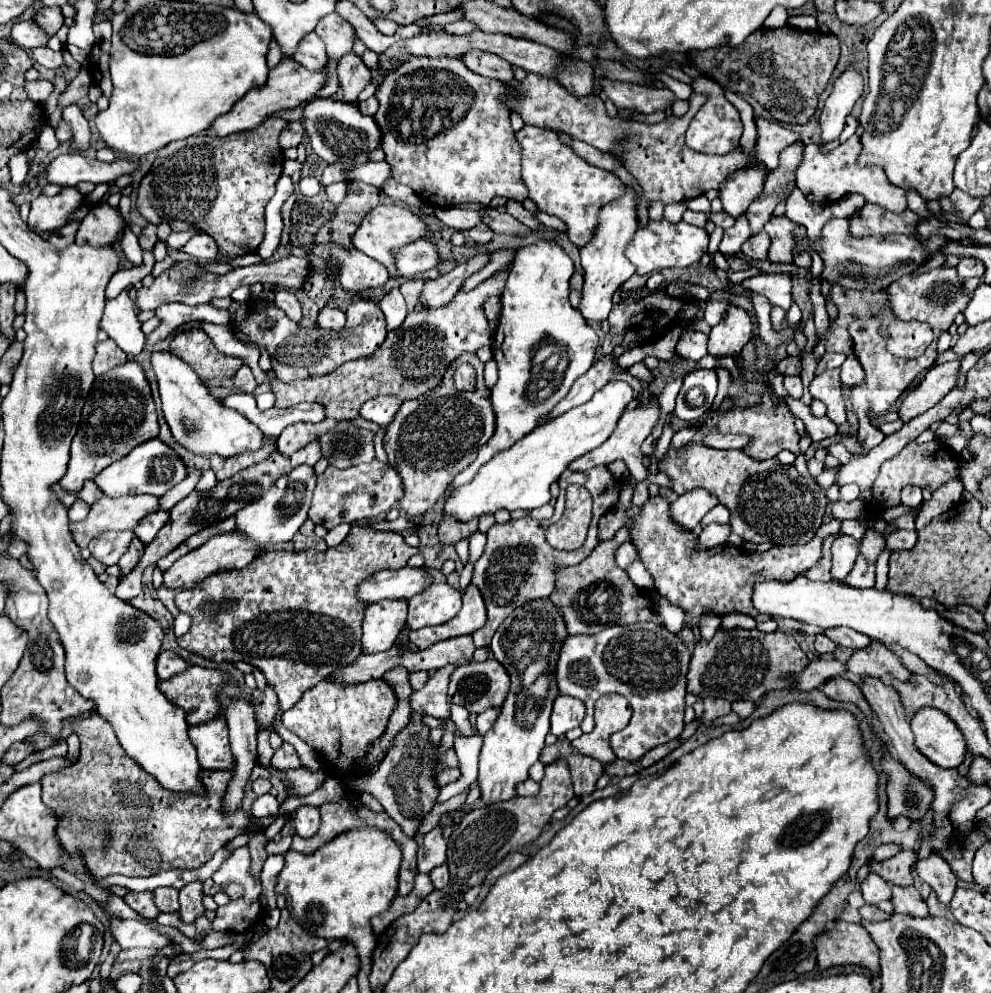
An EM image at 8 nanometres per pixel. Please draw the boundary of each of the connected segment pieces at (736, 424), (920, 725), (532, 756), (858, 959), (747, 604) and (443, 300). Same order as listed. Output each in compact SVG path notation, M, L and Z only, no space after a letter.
M769 388L767 396L763 396L761 400L761 408L745 408L745 410L729 410L727 414L723 414L719 418L719 432L723 434L747 434L751 436L751 444L745 448L745 452L757 460L765 460L765 458L774 458L775 454L779 454L781 450L789 450L795 456L801 452L799 445L800 436L793 426L795 416L791 414L789 408L775 408L775 404L771 404L771 392L773 388Z
M921 708L911 718L911 730L915 734L915 748L923 752L933 764L941 768L957 768L967 750L963 734L935 708Z
M537 598L515 608L493 636L493 656L507 670L511 688L501 704L495 724L483 736L485 740L479 754L479 788L483 806L515 798L515 784L527 780L529 768L539 760L539 752L545 746L545 736L549 732L551 708L559 696L555 670L567 636L565 620L549 598Z
M835 920L835 926L813 940L817 952L817 966L845 966L859 964L879 974L879 952L871 936L861 924L849 924L843 920Z
M649 496L649 500L641 506L641 512L627 518L625 526L629 528L631 542L639 554L639 560L655 578L655 588L661 596L665 596L671 604L677 604L685 610L685 622L691 626L693 620L699 622L705 612L713 610L715 614L727 614L731 610L753 616L757 622L771 620L771 614L761 614L753 608L753 576L757 574L763 580L779 580L791 582L797 576L805 574L821 560L821 544L827 536L841 532L841 522L827 520L815 534L809 544L803 546L773 546L767 552L747 552L737 546L713 546L699 548L697 536L673 522L671 518L671 502L665 496Z
M487 252L473 256L465 264L455 266L449 274L443 274L435 280L427 280L419 294L421 304L425 308L439 308L439 306L447 304L447 300L451 300L451 296L463 288L463 282L487 262L487 256L489 256Z

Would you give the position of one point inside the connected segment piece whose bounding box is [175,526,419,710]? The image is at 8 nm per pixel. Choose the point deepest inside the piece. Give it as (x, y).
(294, 615)

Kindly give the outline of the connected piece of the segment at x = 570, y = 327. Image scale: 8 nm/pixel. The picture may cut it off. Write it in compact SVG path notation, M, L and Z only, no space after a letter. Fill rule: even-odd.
M537 242L533 246L525 246L517 250L517 256L511 264L511 272L507 276L507 284L505 290L501 294L501 316L499 316L499 326L495 330L493 336L493 358L499 366L499 380L497 384L491 388L491 406L495 412L495 432L489 438L489 442L485 446L479 448L475 462L471 462L465 470L461 470L455 480L453 486L465 484L467 480L471 480L471 476L475 476L475 472L487 462L491 460L497 452L509 448L511 444L515 444L515 440L527 436L541 418L545 418L561 398L567 396L567 392L571 390L571 384L583 376L595 362L595 348L597 348L597 334L595 330L583 320L583 316L579 316L579 312L569 304L569 278L573 274L573 262L571 258L563 252L563 248L559 248L555 242ZM541 344L557 344L561 346L561 350L565 352L565 368L561 368L555 372L555 380L547 382L547 398L539 398L539 392L543 392L543 380L531 380L531 368L533 368L533 356L537 352L537 348Z

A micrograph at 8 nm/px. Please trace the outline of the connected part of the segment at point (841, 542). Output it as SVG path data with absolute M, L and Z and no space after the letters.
M839 536L833 546L833 568L831 568L831 576L833 580L841 582L845 580L845 576L851 572L857 556L859 556L859 540L851 538L851 536Z

